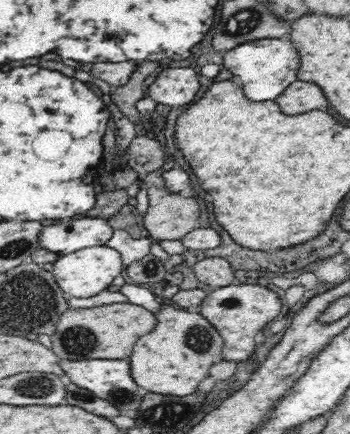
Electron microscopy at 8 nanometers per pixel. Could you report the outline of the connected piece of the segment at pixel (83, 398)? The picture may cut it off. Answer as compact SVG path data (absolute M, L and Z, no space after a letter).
M63 375L60 378L67 388L67 397L65 397L65 403L67 403L67 405L83 407L85 411L95 413L95 415L101 415L101 417L121 415L117 407L113 407L111 403L107 403L104 399L95 396L95 393L90 392L88 389L83 389L73 384L73 382L69 381L67 376Z

